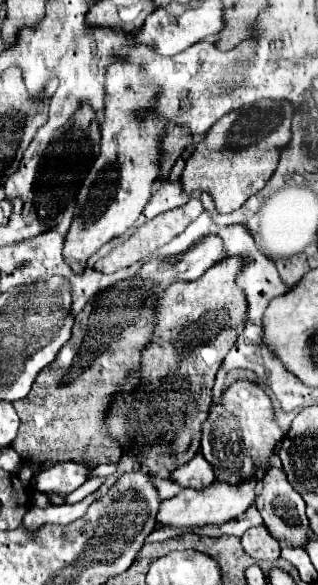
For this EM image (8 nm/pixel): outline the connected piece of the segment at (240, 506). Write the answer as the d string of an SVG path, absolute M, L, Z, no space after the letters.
M255 472L251 478L247 478L245 482L237 484L237 486L229 486L227 482L215 480L205 490L185 488L177 496L173 496L169 500L163 500L161 510L157 514L157 520L161 524L167 524L167 526L205 526L205 524L223 524L227 520L233 520L253 504L255 486L257 486L259 478L261 476L257 476L257 472Z

